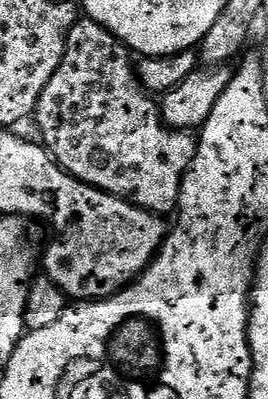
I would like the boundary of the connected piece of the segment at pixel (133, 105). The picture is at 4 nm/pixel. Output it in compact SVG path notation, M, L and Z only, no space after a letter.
M81 18L75 23L69 30L69 38L65 46L65 54L61 58L61 66L57 66L57 74L53 74L53 78L49 78L49 82L39 99L39 104L35 107L34 115L39 116L40 122L43 123L39 128L40 134L43 135L41 143L51 153L55 163L63 171L79 179L81 183L100 188L102 192L107 192L111 196L116 196L122 200L128 200L130 204L136 204L138 208L143 208L146 212L156 214L174 213L179 202L179 188L183 184L183 177L187 169L191 167L191 163L195 161L197 140L190 131L172 130L166 123L161 122L160 105L156 101L154 104L151 101L154 99L140 86L137 68L133 60L131 64L131 59L133 59L133 56L127 45L121 43L109 30L102 28L96 20Z

